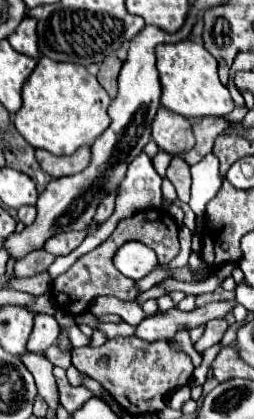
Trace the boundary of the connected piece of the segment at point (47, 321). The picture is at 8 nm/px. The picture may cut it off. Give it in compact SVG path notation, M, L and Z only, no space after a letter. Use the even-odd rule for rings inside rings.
M37 312L35 320L33 320L33 332L27 342L27 350L29 352L45 352L59 338L59 334L61 334L61 330L59 330L57 320L49 314Z

